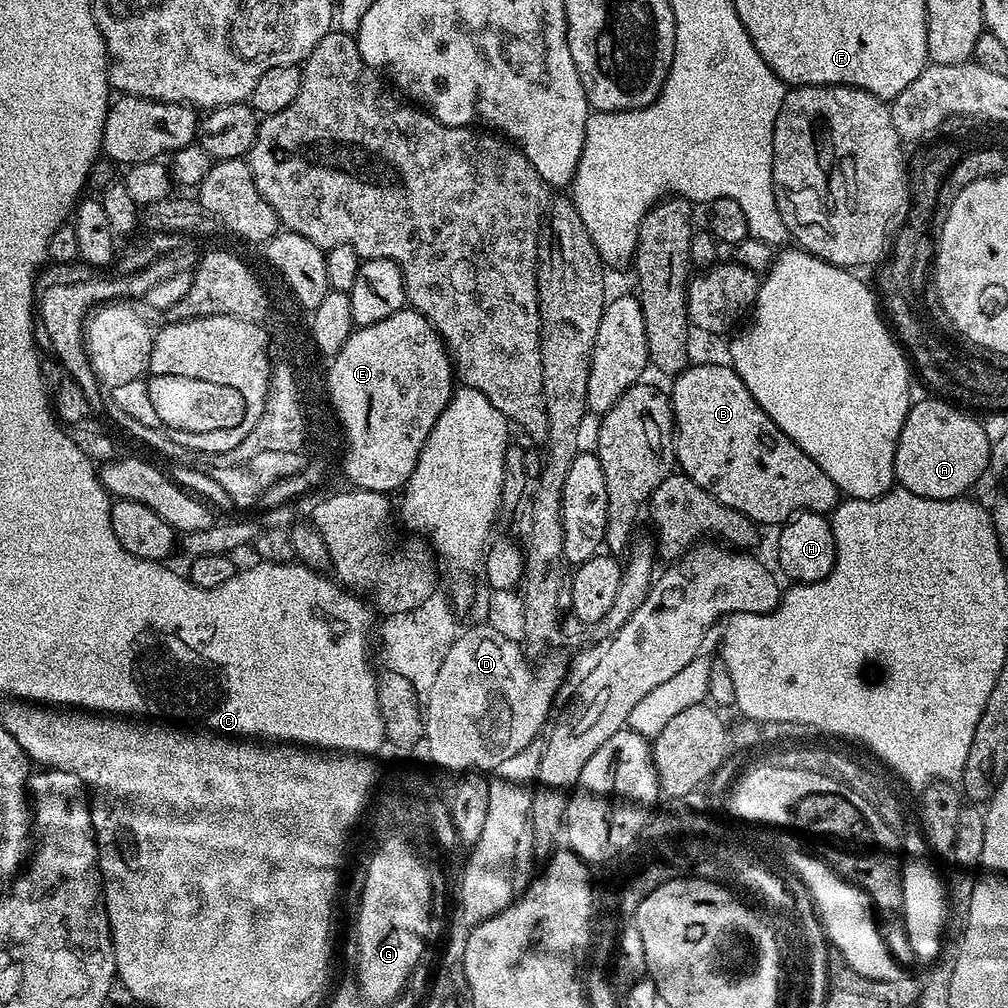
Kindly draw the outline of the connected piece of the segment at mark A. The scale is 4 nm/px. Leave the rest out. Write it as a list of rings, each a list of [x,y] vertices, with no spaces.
[[[927,399],[917,404],[915,401],[909,407],[890,468],[896,471],[895,483],[907,492],[931,500],[955,500],[963,497],[967,488],[977,487],[980,477],[987,470],[991,447],[983,423],[975,415],[947,400]]]

